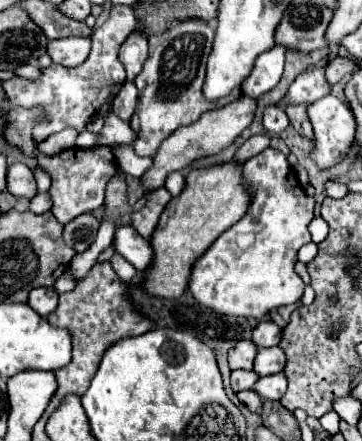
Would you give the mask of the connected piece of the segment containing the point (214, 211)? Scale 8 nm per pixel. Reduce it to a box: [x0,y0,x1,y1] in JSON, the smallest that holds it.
[144,161,250,297]

